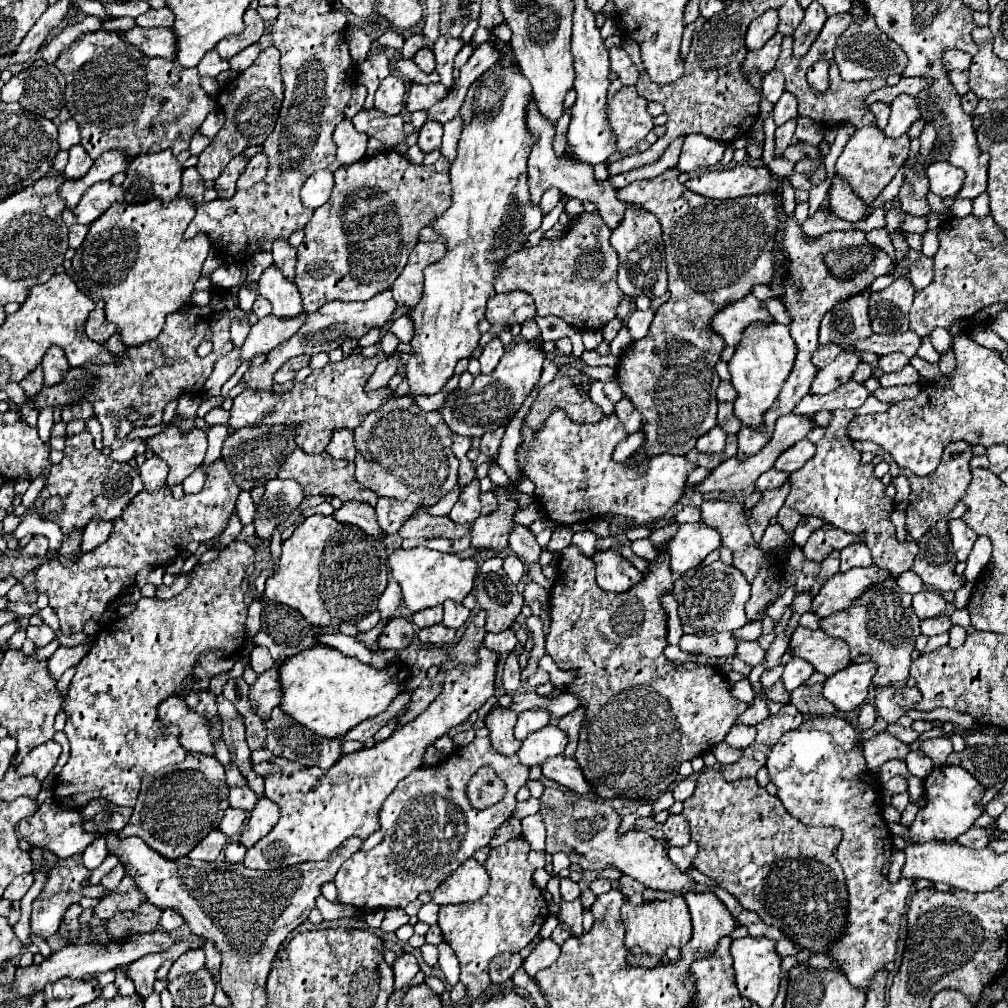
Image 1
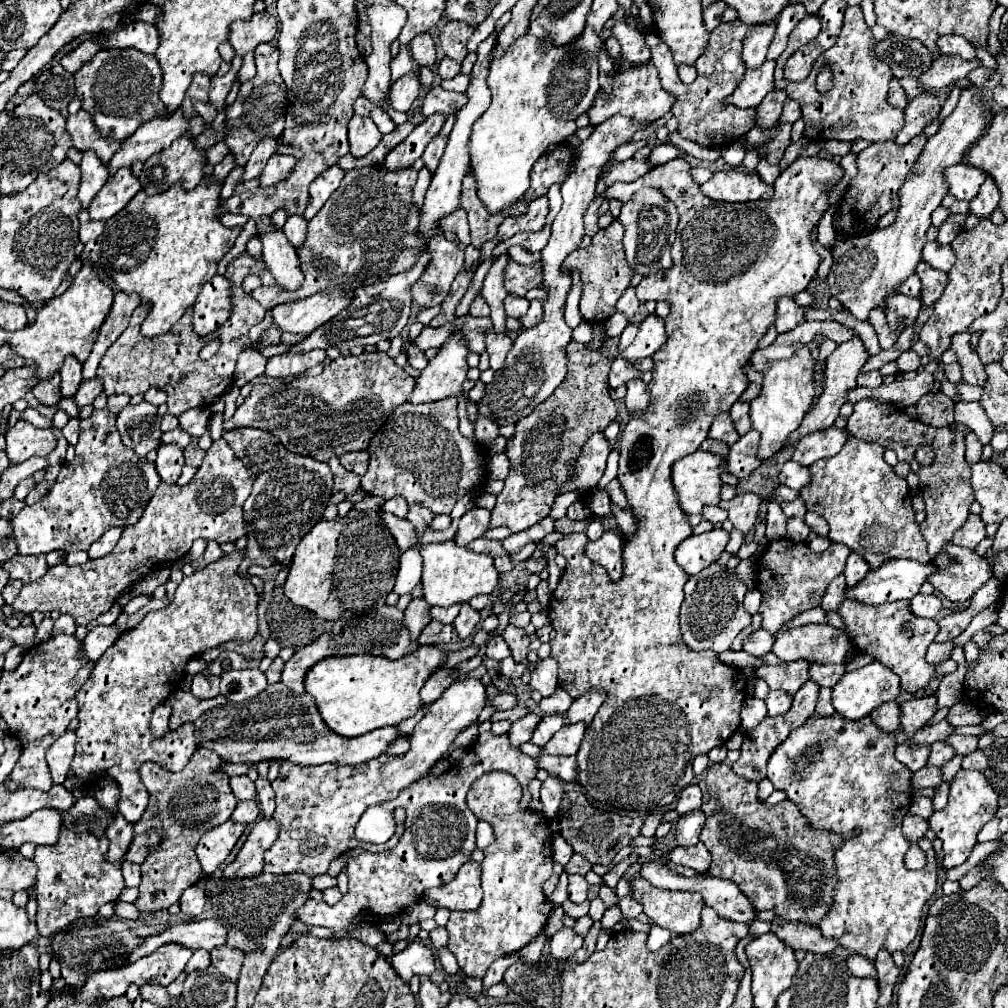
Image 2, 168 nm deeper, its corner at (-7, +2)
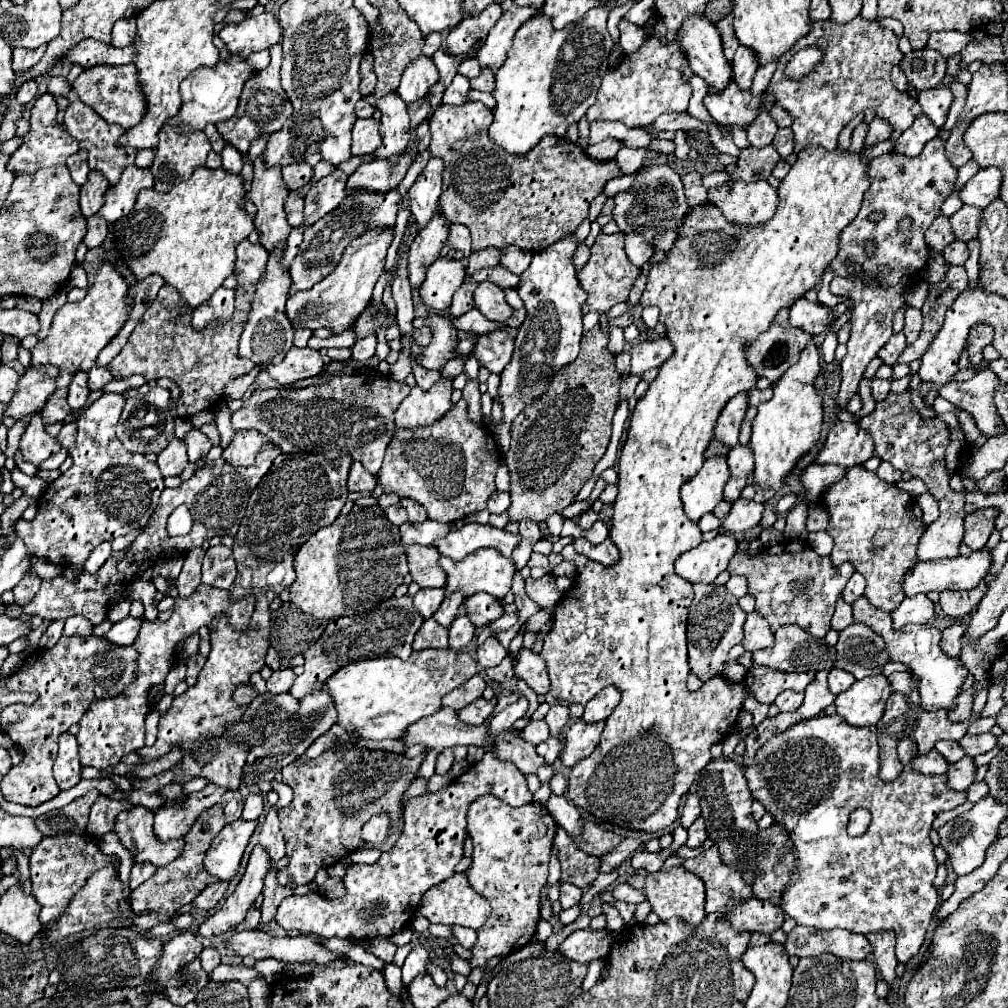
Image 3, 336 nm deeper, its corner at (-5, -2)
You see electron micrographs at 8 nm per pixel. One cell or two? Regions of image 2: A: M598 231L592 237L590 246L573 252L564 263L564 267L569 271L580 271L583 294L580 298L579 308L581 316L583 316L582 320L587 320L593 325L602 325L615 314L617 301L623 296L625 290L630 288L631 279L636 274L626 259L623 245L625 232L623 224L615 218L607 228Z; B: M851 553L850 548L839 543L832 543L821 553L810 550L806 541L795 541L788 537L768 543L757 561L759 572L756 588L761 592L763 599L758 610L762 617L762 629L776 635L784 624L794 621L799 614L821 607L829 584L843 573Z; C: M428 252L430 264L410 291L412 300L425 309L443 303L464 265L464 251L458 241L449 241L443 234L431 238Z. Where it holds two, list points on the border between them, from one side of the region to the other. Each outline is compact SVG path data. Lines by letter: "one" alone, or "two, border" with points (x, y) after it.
A: one
B: one
C: one

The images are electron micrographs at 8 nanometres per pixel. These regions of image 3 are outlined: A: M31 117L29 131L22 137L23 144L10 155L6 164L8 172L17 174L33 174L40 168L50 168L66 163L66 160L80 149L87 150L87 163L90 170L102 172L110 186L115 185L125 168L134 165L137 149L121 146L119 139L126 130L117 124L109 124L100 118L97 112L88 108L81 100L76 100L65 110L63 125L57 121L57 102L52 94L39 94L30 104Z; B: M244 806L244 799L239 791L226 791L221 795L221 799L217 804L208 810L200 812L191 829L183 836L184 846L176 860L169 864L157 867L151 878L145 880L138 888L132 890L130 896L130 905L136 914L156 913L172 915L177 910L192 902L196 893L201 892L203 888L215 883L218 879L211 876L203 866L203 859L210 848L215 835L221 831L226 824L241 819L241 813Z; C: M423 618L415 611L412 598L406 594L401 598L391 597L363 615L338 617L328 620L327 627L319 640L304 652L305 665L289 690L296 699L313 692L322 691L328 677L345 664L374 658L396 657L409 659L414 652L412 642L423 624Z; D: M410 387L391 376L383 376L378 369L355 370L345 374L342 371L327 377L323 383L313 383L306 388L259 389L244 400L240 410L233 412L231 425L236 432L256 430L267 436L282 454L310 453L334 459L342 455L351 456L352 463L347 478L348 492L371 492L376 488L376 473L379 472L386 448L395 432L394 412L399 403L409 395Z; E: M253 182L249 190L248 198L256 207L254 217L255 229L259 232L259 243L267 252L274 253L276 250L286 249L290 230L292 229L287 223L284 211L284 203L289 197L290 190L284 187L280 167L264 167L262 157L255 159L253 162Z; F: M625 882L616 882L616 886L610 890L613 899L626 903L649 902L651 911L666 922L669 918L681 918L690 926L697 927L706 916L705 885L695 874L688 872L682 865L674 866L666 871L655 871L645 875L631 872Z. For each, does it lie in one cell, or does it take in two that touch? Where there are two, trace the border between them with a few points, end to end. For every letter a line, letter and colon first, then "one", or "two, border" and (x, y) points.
A: two, border (63, 124), (63, 128), (80, 148)
B: one
C: one
D: two, border (352, 461), (357, 460), (375, 475)
E: one
F: two, border (625, 881), (634, 888), (641, 890), (646, 900)

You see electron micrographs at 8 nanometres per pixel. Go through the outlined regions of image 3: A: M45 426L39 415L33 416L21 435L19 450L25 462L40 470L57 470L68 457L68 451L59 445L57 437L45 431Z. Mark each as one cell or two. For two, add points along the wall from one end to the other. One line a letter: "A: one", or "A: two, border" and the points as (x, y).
A: two, border (61, 447), (59, 451), (51, 453), (38, 467)

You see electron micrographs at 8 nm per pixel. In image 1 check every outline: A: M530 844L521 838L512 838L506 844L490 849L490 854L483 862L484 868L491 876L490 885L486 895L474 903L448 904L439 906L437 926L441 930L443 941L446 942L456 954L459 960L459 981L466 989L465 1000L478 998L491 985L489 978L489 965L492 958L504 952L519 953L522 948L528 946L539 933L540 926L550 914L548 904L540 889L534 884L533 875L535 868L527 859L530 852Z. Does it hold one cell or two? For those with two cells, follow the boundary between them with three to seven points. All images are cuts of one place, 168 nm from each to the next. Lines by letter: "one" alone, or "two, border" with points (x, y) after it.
A: one

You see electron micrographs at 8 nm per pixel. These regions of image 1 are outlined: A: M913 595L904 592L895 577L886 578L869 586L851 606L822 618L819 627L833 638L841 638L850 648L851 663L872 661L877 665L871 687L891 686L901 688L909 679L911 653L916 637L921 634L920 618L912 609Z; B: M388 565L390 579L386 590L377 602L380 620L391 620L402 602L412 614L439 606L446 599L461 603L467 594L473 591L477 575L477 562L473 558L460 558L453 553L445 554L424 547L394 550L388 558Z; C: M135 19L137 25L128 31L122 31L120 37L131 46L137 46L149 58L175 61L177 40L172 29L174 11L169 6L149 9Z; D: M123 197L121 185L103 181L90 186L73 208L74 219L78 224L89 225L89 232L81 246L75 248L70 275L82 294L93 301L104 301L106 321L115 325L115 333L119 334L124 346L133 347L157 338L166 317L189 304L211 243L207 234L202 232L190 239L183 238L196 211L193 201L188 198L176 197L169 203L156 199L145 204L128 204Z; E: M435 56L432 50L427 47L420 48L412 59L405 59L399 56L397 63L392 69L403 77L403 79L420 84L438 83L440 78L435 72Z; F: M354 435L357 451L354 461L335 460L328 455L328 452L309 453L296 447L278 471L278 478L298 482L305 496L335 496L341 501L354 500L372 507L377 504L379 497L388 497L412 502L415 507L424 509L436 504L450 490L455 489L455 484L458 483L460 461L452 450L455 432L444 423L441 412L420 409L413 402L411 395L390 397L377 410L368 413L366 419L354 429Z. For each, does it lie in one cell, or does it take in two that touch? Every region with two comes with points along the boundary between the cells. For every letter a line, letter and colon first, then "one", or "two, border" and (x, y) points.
A: one
B: two, border (390, 578), (400, 588), (402, 601)
C: two, border (137, 25), (142, 27), (171, 27)
D: two, border (121, 200), (112, 203), (89, 225)
E: two, border (411, 59), (420, 69), (434, 72)
F: two, border (353, 461), (356, 481), (360, 485), (371, 489), (378, 497)

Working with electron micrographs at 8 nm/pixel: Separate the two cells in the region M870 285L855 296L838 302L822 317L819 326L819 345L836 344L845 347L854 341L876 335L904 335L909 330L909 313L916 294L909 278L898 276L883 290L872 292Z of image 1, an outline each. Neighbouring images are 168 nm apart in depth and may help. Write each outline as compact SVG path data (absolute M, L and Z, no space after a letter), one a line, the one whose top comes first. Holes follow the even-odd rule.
M898 276L883 290L870 293L869 318L876 335L904 335L909 330L909 313L916 294L909 278Z
M870 285L855 296L838 302L822 317L819 345L836 344L845 347L854 341L872 336L869 318Z

